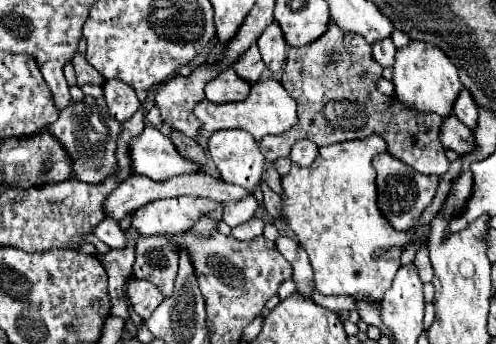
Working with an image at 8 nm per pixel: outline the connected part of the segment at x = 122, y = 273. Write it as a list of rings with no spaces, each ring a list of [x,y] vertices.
[[[133,227],[125,231],[125,249],[111,249],[105,255],[99,255],[99,261],[109,277],[109,297],[111,297],[111,315],[129,321],[129,305],[125,299],[123,285],[133,275],[133,261],[135,261],[135,243],[141,233]]]

